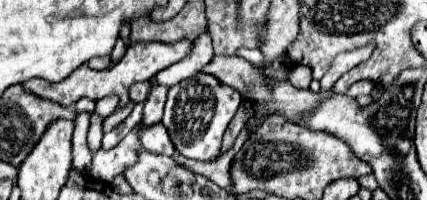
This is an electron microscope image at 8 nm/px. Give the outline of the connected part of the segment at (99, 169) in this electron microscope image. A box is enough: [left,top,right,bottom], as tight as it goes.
[89,125,141,183]

